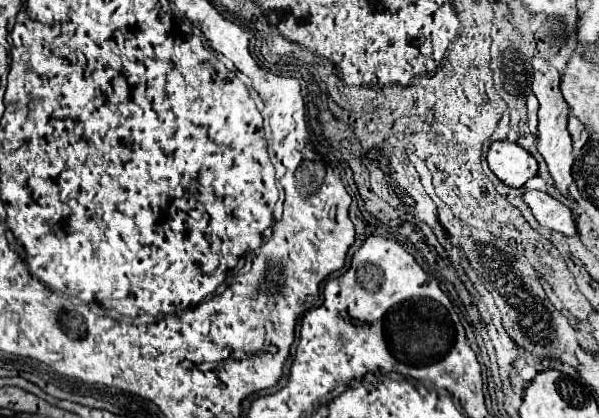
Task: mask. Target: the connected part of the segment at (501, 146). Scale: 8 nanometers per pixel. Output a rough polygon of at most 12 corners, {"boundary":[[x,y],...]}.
{"boundary":[[509,140],[493,142],[487,162],[511,188],[537,174],[537,160]]}

